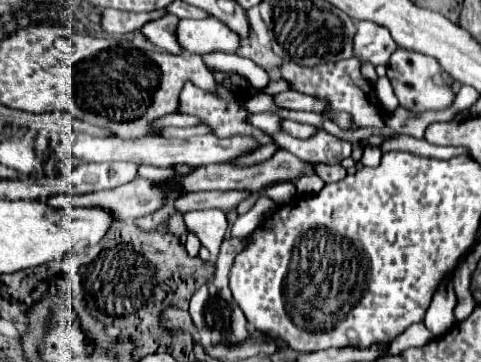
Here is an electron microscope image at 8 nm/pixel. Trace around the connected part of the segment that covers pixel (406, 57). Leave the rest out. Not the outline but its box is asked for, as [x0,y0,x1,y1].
[387,49,455,113]

